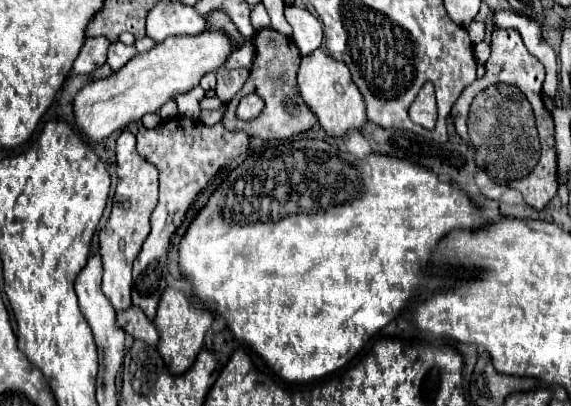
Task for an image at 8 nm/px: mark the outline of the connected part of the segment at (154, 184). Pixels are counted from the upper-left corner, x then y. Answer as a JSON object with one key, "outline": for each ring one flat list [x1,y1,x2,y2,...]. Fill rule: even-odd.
{"outline":[[126,129,116,141,116,175,118,185,112,201,112,213,100,233,100,253,104,261,102,291,112,303,114,311,120,313,130,307,132,263,140,253,142,243,150,235,150,217,158,199,158,171,136,153,136,137]]}

